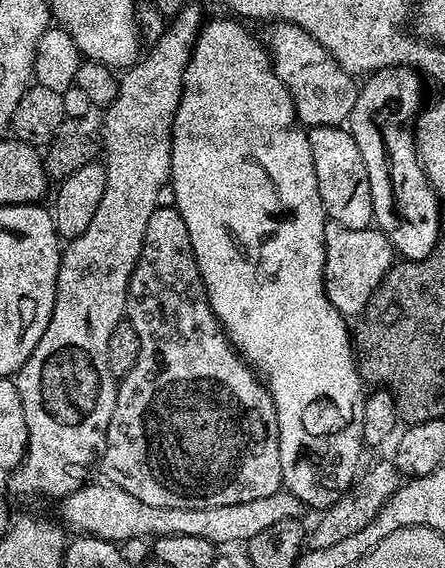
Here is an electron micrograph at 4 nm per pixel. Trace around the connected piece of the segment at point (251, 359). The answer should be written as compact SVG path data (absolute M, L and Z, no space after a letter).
M225 17L229 19L213 19L204 24L201 28L200 35L193 43L193 51L189 55L189 64L185 66L185 88L181 90L181 100L179 101L179 109L175 113L175 121L173 122L173 140L171 141L171 173L169 174L173 188L175 189L175 206L177 212L183 217L183 221L187 225L187 233L191 237L191 249L195 253L195 261L199 265L199 273L203 277L203 285L205 292L209 298L211 309L215 313L215 317L221 322L222 329L225 330L226 337L229 342L237 349L238 355L253 368L254 372L263 380L266 387L269 388L269 395L273 399L275 405L275 413L277 414L277 424L279 425L279 465L281 466L281 482L284 490L290 491L299 501L305 503L306 508L324 509L331 507L339 501L344 494L354 483L359 475L357 466L361 463L361 451L363 452L363 405L365 404L366 388L363 386L361 374L357 372L357 360L353 344L351 342L351 327L346 316L339 313L339 309L335 309L335 305L331 305L331 301L327 301L327 293L325 292L325 225L327 216L325 206L319 197L319 181L315 181L315 165L313 164L313 154L311 153L311 145L306 128L303 126L300 119L297 118L297 110L293 104L291 93L283 85L283 81L279 81L279 77L273 71L273 65L264 46L261 47L255 40L249 36L249 31L244 22L238 21L233 17Z

